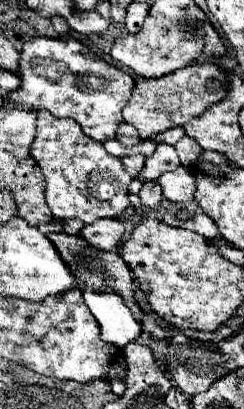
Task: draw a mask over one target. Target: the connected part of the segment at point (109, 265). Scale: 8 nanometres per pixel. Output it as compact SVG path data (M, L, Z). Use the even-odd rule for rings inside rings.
M51 232L47 238L53 242L57 252L61 252L61 258L65 260L65 264L69 264L69 268L73 268L73 274L77 276L77 280L81 280L81 284L85 284L87 288L93 288L93 290L117 292L125 300L125 306L133 312L137 322L143 324L145 314L143 314L143 310L137 302L137 296L135 296L133 274L119 252L97 252L97 248L89 248L89 244L85 244L85 240L81 240L79 234L69 236L65 232Z

